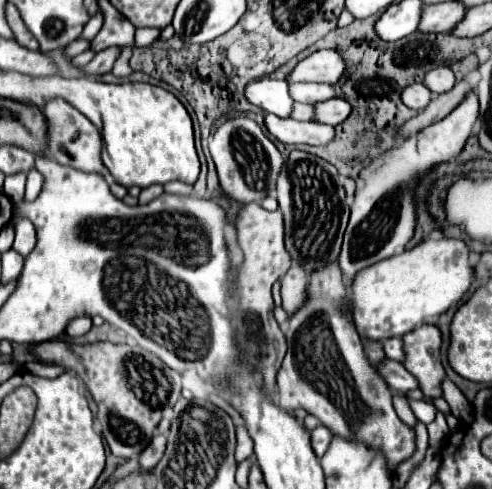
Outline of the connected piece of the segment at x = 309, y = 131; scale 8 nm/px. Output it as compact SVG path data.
M267 114L265 124L267 130L283 144L325 146L335 140L335 128L319 122L299 122L293 118L279 118L275 114Z

